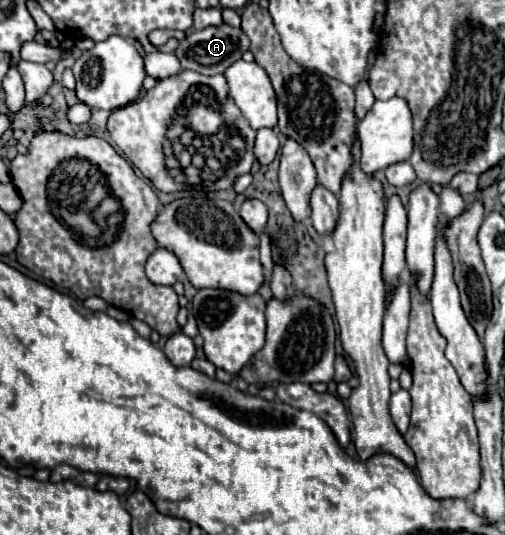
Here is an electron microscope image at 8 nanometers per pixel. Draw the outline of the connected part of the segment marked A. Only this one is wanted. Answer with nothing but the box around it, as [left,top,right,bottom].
[175,25,249,75]

